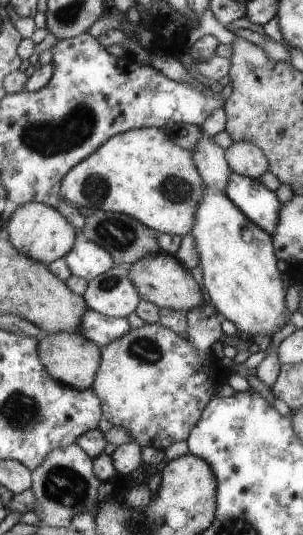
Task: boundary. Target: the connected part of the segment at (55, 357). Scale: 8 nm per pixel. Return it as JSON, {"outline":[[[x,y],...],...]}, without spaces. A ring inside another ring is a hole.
{"outline":[[[75,331],[47,334],[38,342],[37,352],[51,377],[77,390],[92,388],[100,366],[100,347]]]}

